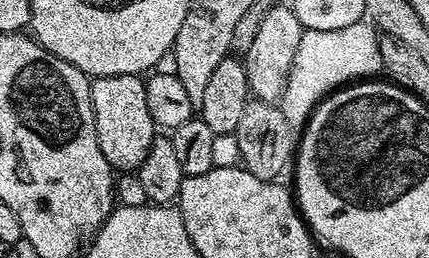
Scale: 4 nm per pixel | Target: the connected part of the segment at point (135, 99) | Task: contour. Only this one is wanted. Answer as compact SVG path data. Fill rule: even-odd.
M136 74L95 77L90 83L90 99L96 120L96 140L100 140L100 152L104 152L104 160L108 160L116 172L136 172L140 164L144 164L144 156L148 156L148 148L152 148L156 137L156 127L148 112L145 81Z

